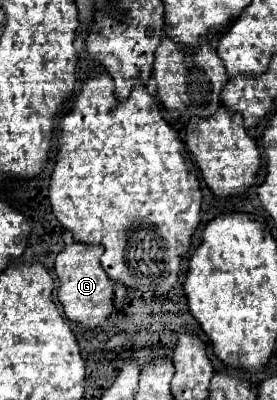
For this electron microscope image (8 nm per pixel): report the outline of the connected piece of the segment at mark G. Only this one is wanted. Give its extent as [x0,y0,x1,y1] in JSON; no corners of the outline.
[55,242,113,328]

